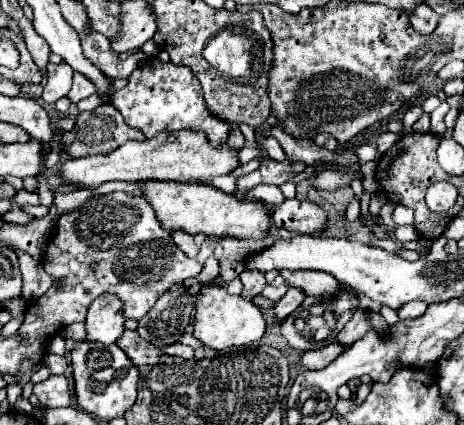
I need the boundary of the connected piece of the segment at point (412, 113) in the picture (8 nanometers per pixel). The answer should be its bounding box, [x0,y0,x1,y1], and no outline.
[402,105,424,135]

